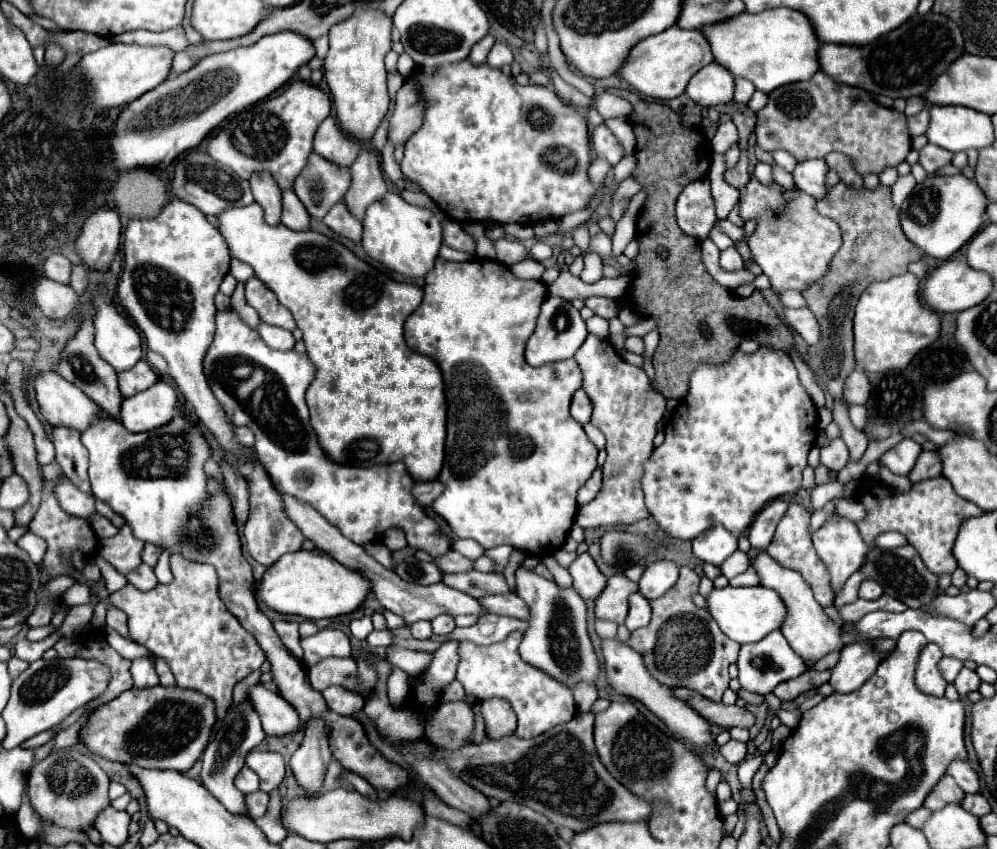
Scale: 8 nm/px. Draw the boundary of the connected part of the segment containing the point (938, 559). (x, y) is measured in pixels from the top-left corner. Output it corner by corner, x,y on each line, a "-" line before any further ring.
935,477
919,485
913,485
909,493
897,493
889,487
865,479
865,483
857,491
857,499
867,507
867,519
857,523
857,527
861,531
863,541
869,547
875,547
875,537
879,537
881,533
899,531
909,539
909,543
917,549
919,557
923,559
923,563
935,575
953,573
957,569
957,563
951,555
951,547
955,543
959,527
963,519
981,515
981,509
971,501
961,499
945,477

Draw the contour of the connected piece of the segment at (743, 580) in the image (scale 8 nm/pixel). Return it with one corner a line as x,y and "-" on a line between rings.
751,567
745,573
729,579
729,585
757,585
757,583
759,583
759,577
753,573

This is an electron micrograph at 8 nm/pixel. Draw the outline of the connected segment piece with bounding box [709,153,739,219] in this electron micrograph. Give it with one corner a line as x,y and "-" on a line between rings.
715,153
711,169
709,169
709,181
711,181
711,193
713,193
713,201
717,205
717,217
719,219
727,219
731,207
735,207
739,203
739,191
725,183
723,173
725,173
723,155

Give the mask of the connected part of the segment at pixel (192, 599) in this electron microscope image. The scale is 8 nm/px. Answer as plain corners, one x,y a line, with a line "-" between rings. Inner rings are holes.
177,551
171,555
171,573
171,583
157,585
147,593
125,585
105,601
99,601
91,625
101,629
107,609
121,609
127,613
131,639
145,645
153,655
163,657
179,687
189,687
215,699
217,713
227,713
235,683
257,671
265,661
265,653
255,637
251,637
223,605
219,597
219,577
211,565
189,561

